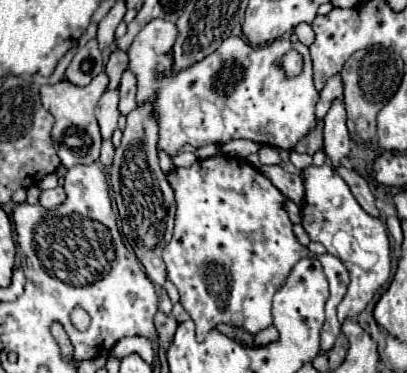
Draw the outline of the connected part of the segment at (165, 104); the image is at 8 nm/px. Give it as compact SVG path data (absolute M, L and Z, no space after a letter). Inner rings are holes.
M153 19L147 23L139 35L135 37L133 45L129 47L129 67L137 75L137 103L143 103L145 99L153 97L155 93L155 117L159 123L159 149L163 149L167 155L177 155L177 151L189 143L193 147L203 147L209 143L227 143L231 139L251 139L255 143L267 143L277 149L291 151L309 131L315 129L315 103L319 99L319 93L313 87L313 73L311 73L311 59L309 49L299 43L295 37L281 37L273 41L273 45L265 47L251 47L243 37L229 37L221 43L217 51L213 51L203 61L195 63L193 67L171 73L171 43L177 37L175 23ZM295 49L303 57L303 71L295 77L287 77L281 63L285 53ZM155 69L163 69L163 79L155 81Z

